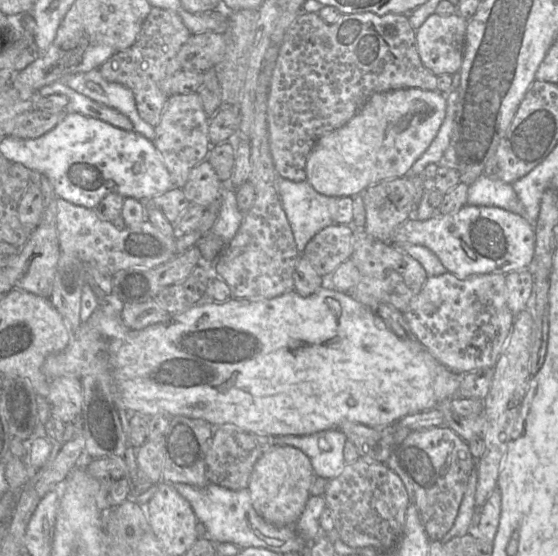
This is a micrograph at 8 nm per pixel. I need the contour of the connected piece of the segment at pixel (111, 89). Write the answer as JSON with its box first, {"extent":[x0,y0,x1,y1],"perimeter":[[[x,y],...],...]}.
{"extent":[59,69,155,140],"perimeter":[[[99,69],[69,75],[59,81],[63,81],[76,92],[121,112],[131,120],[136,132],[154,140],[155,127],[140,117],[133,92],[122,84],[105,80]]]}

